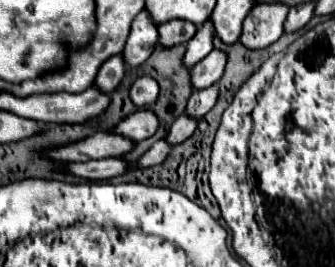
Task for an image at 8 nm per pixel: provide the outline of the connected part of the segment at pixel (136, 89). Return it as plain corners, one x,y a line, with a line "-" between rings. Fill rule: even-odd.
141,76
131,86
131,100
137,106
149,106
157,100
157,96
159,96
159,84
151,76

